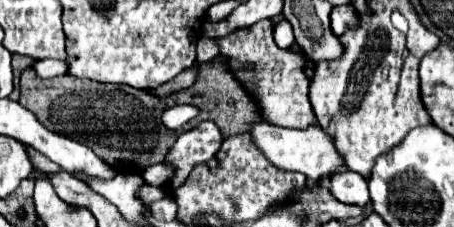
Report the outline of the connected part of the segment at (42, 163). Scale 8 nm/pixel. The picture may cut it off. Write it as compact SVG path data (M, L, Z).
M25 145L25 149L27 149L27 155L29 155L29 159L31 159L31 163L33 163L35 169L39 169L39 171L43 171L43 173L57 173L57 171L61 171L59 165L55 165L51 159L43 157L39 151L31 149L29 145Z

